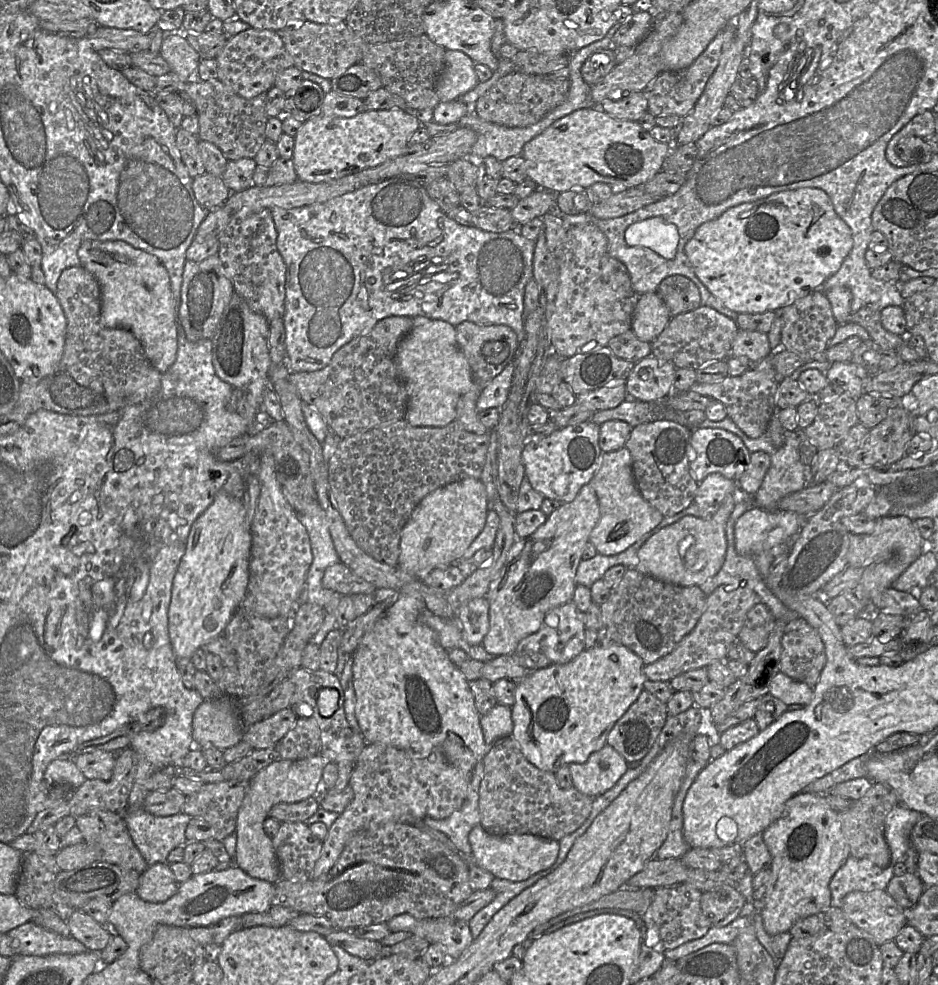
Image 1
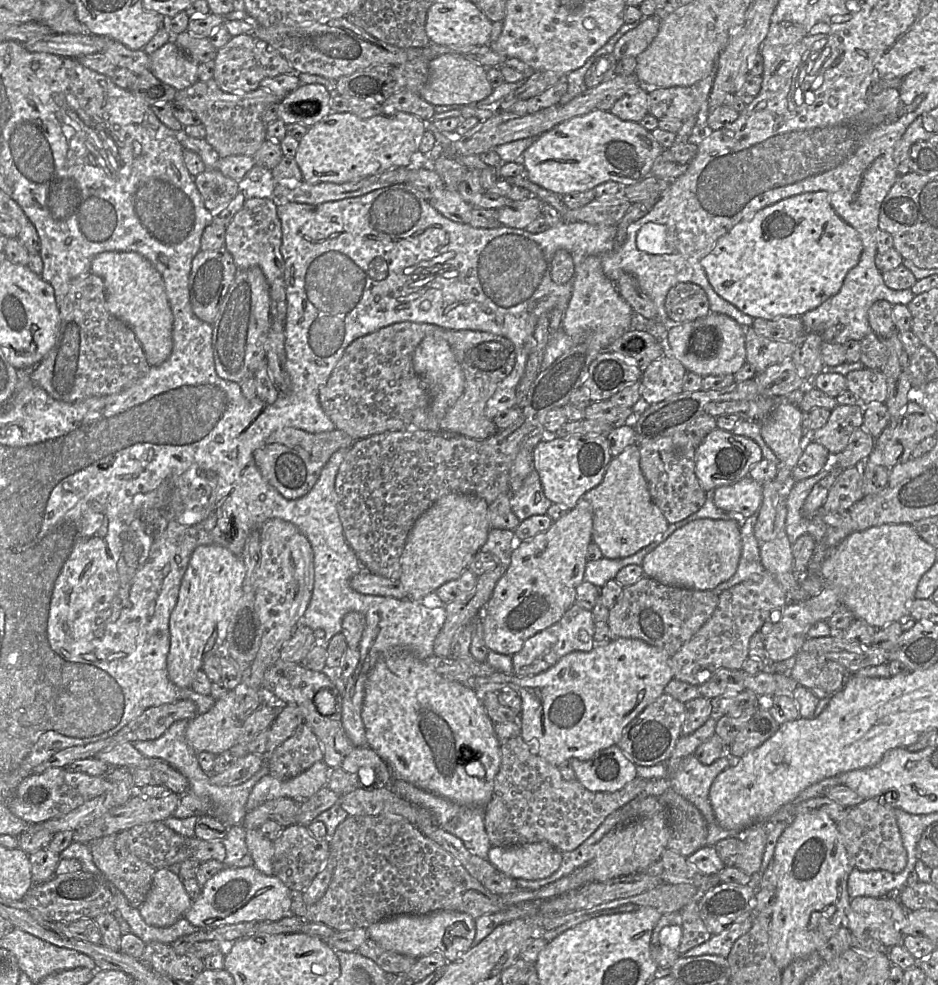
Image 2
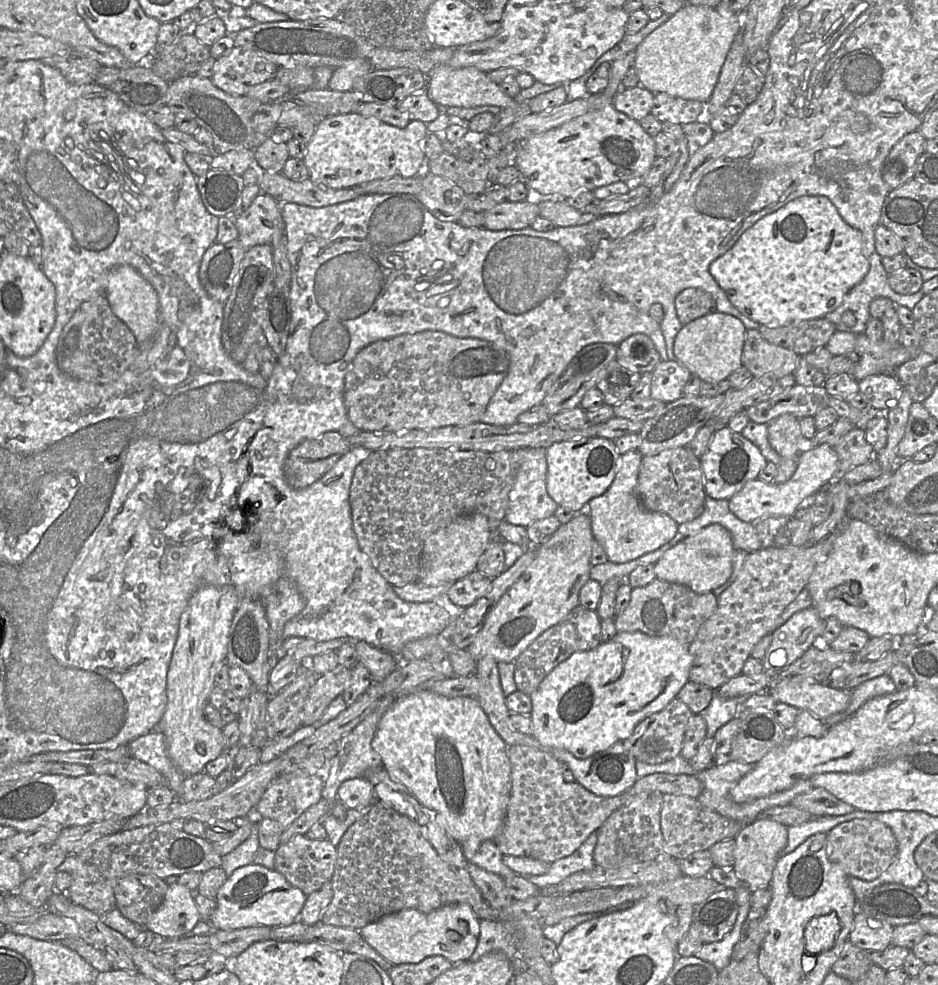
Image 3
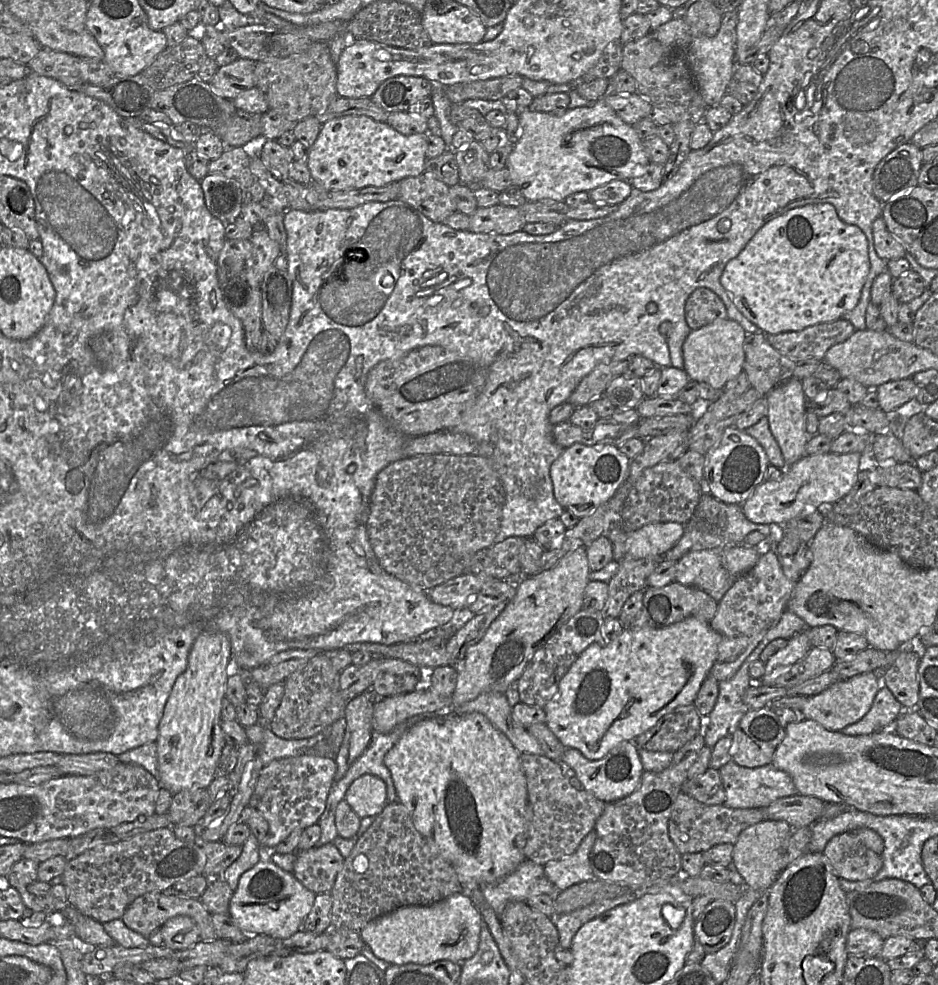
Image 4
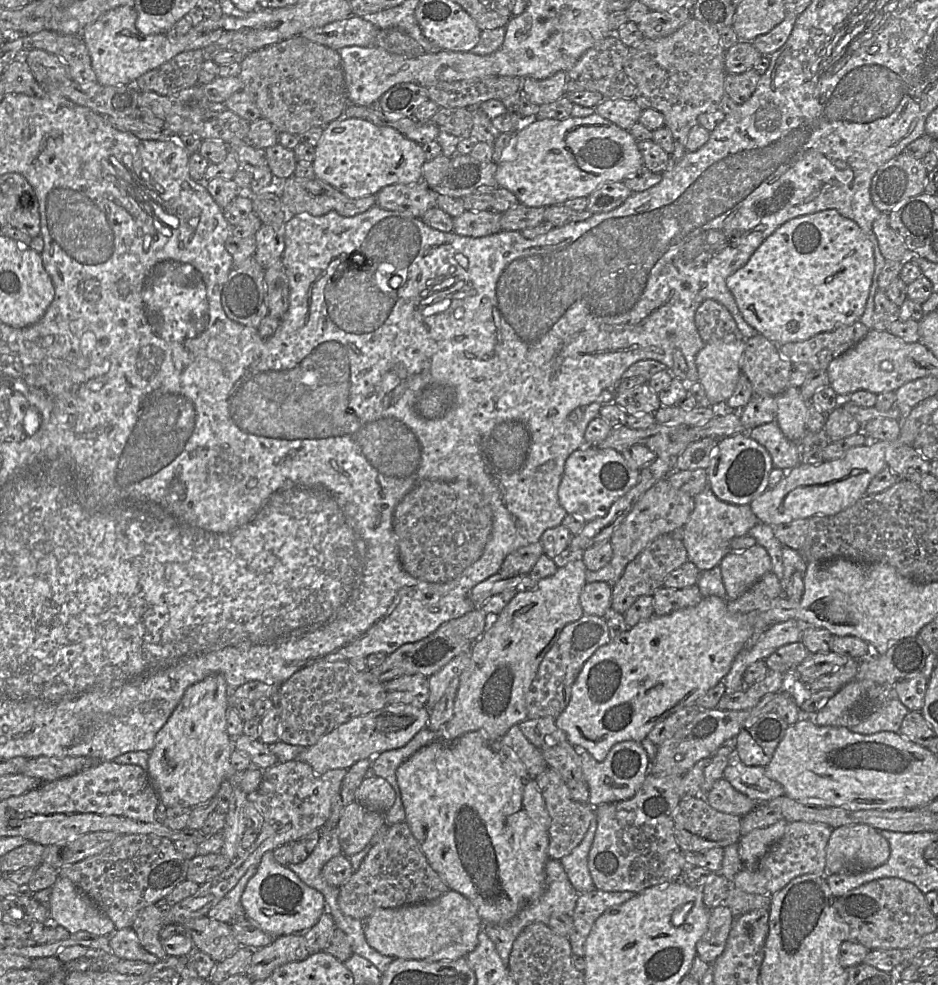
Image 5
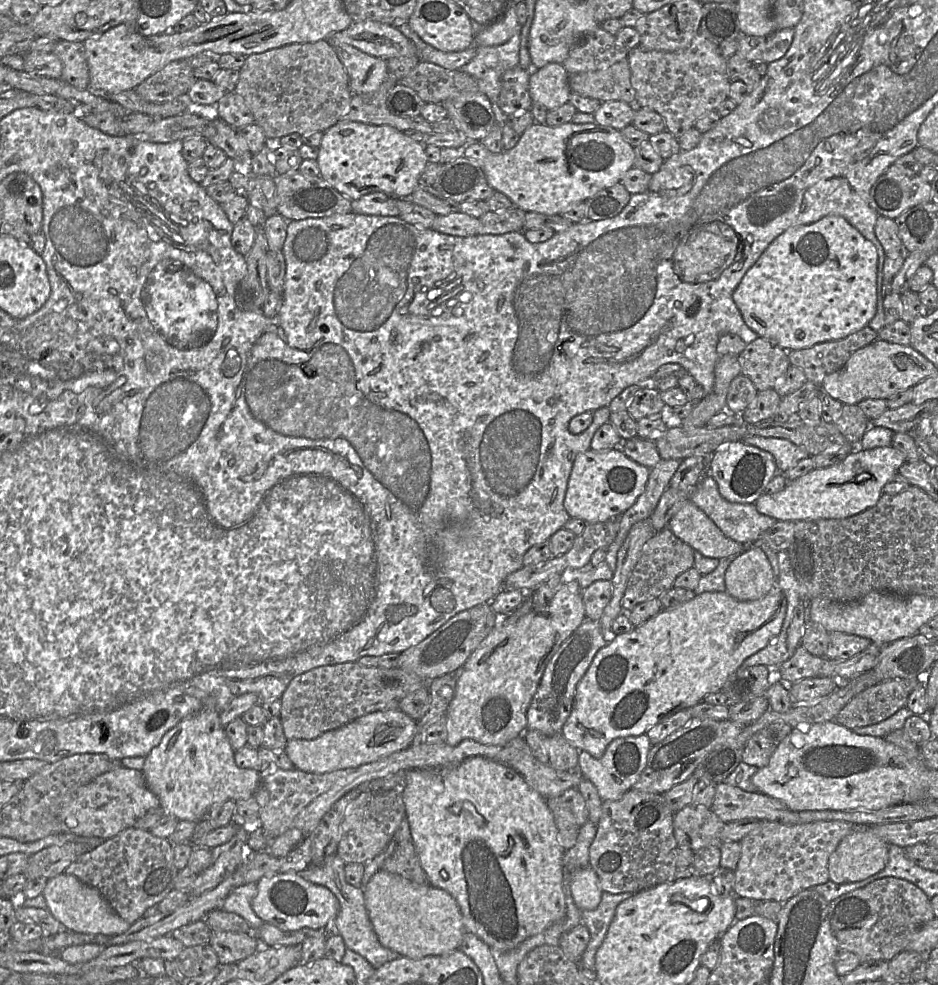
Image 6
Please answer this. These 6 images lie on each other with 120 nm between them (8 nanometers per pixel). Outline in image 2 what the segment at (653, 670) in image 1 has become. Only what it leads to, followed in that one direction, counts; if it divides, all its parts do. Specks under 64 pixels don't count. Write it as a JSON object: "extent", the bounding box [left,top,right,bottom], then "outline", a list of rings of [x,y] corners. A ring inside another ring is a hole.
{"extent":[668,570,787,685],"outline":[[[766,570],[761,574],[752,574],[749,579],[724,590],[718,596],[717,606],[709,619],[689,641],[670,655],[668,664],[673,679],[694,685],[698,683],[700,670],[710,671],[711,677],[720,668],[741,669],[748,657],[751,636],[759,632],[765,622],[777,622],[780,609],[787,603],[786,592]]]}

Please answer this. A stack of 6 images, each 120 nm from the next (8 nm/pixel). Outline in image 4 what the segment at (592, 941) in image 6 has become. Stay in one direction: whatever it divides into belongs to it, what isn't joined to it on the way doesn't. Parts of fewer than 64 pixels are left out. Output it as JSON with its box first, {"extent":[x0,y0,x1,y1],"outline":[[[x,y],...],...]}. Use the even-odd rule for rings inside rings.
{"extent":[555,893,637,949],"outline":[[[627,893],[613,899],[592,903],[562,915],[555,922],[559,934],[559,945],[564,949],[570,949],[574,935],[586,922],[598,917],[609,909],[628,904],[635,899],[637,899],[636,894]]]}

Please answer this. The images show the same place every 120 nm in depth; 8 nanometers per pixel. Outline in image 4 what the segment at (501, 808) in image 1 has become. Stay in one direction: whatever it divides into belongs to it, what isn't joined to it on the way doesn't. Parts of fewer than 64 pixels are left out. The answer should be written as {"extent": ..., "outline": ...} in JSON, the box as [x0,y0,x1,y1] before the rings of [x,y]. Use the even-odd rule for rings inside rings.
{"extent":[516,753,726,865],"outline":[[[522,753],[520,761],[526,778],[530,822],[527,832],[517,836],[516,846],[522,850],[527,860],[539,865],[545,865],[551,860],[558,860],[573,854],[586,835],[595,828],[606,803],[585,789],[578,790],[571,786],[563,773],[561,764],[544,755]],[[710,767],[699,777],[686,780],[682,792],[707,805],[723,805],[726,799],[719,770]]]}

